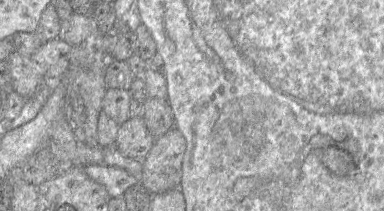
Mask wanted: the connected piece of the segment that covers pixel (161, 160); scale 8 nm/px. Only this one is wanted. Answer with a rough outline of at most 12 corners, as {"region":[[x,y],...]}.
{"region":[[176,128],[142,160],[152,195],[179,188],[186,140]]}

